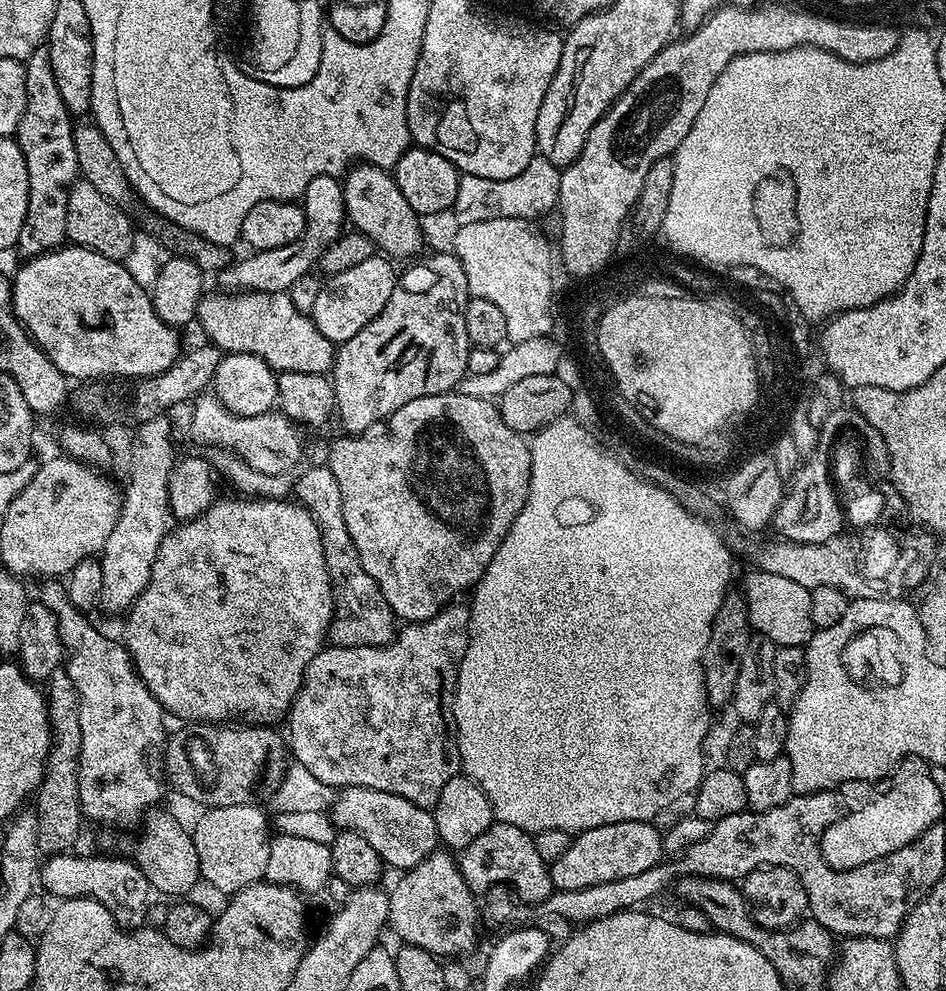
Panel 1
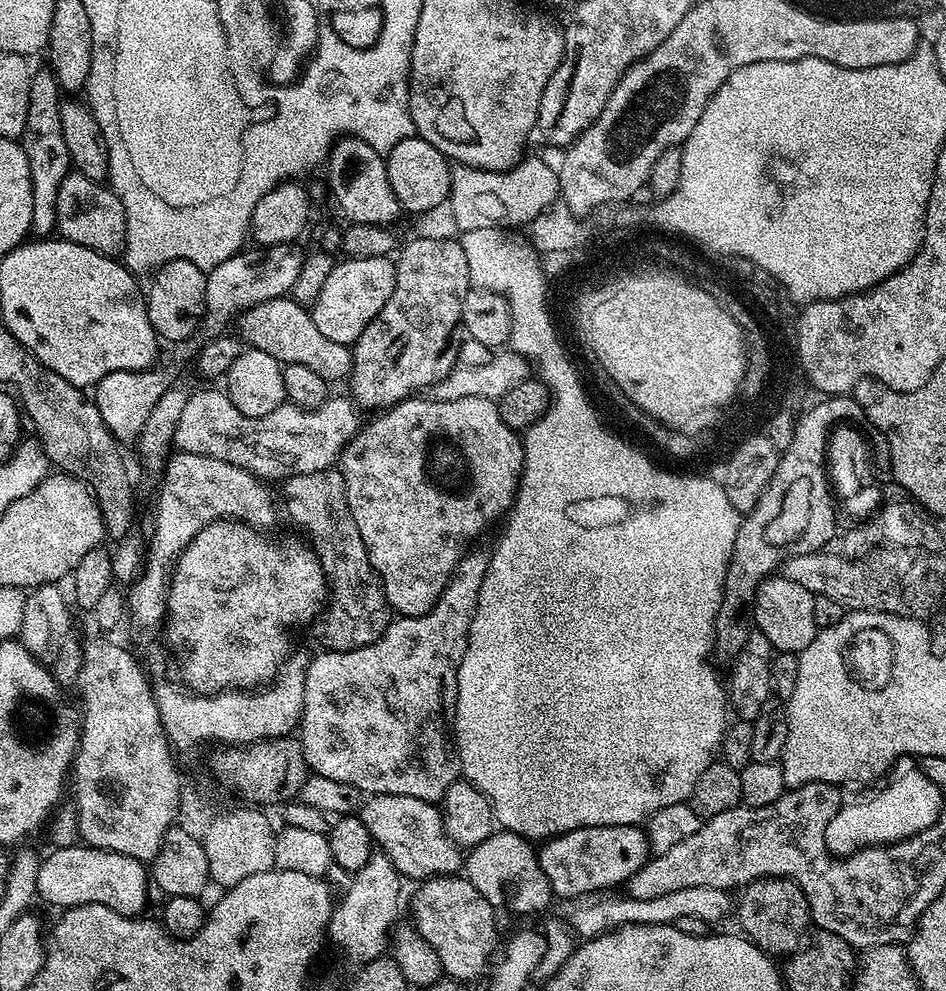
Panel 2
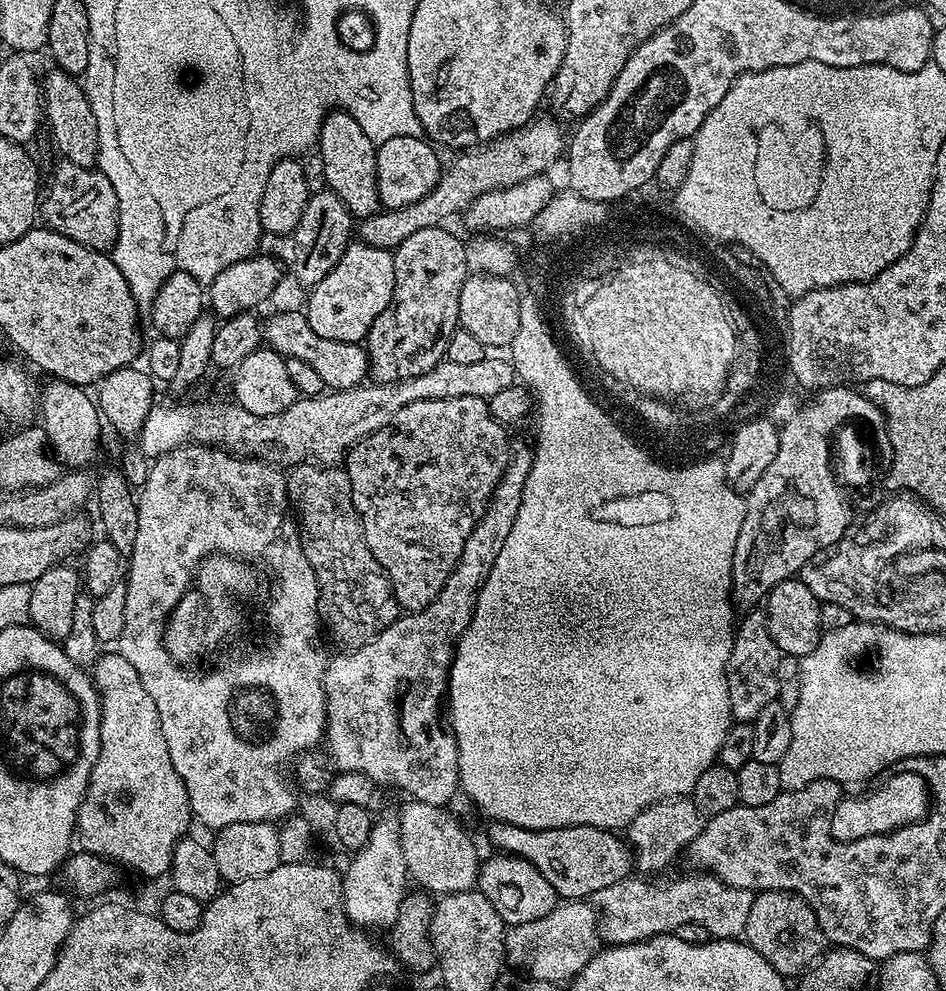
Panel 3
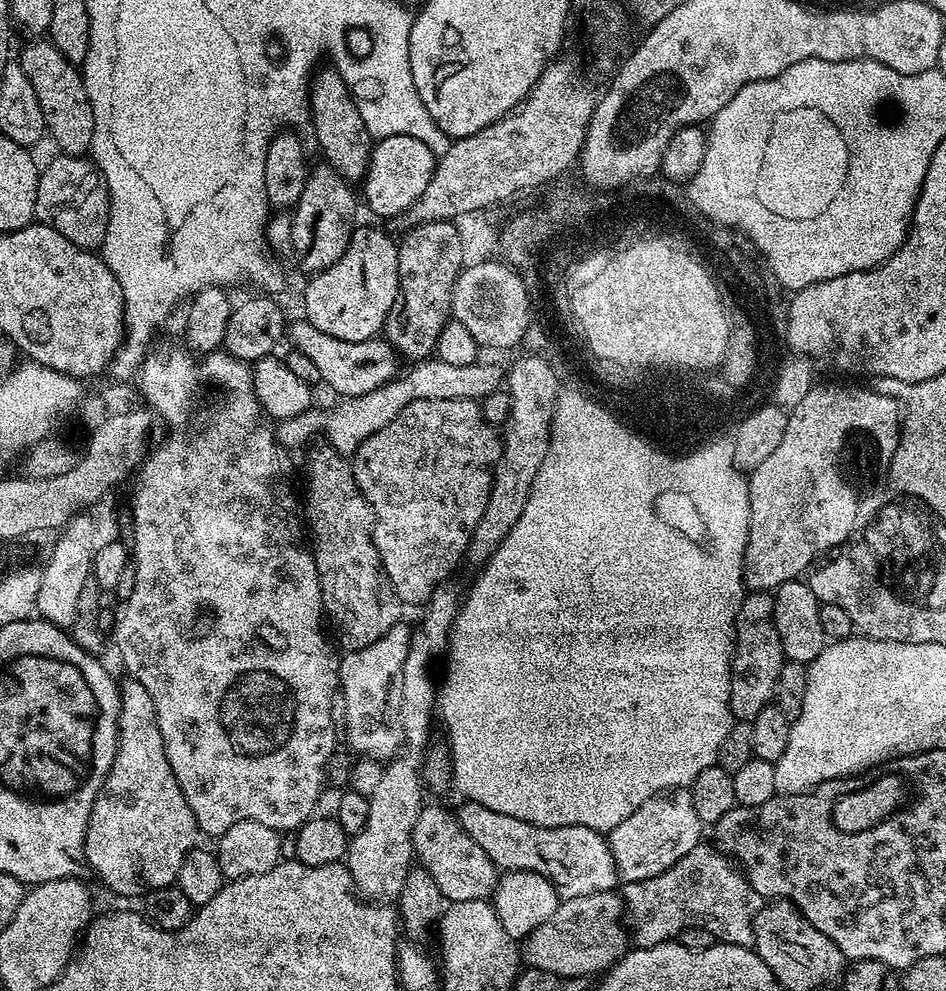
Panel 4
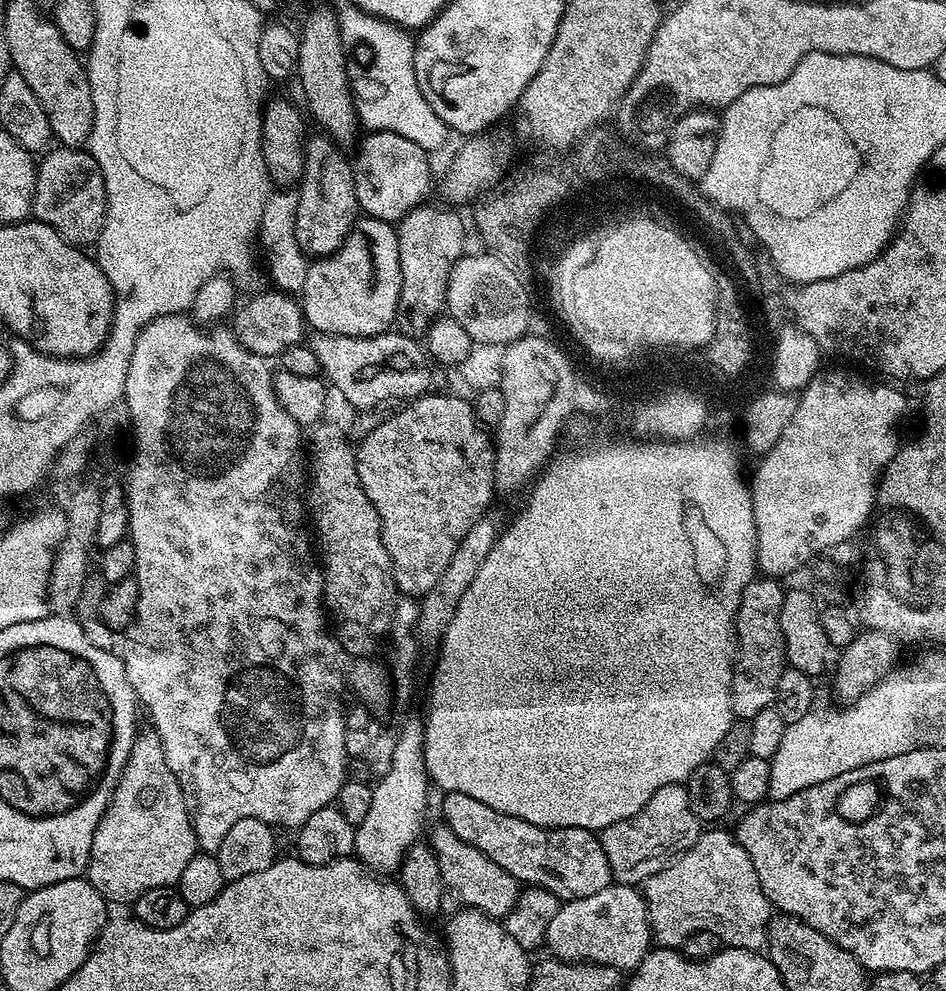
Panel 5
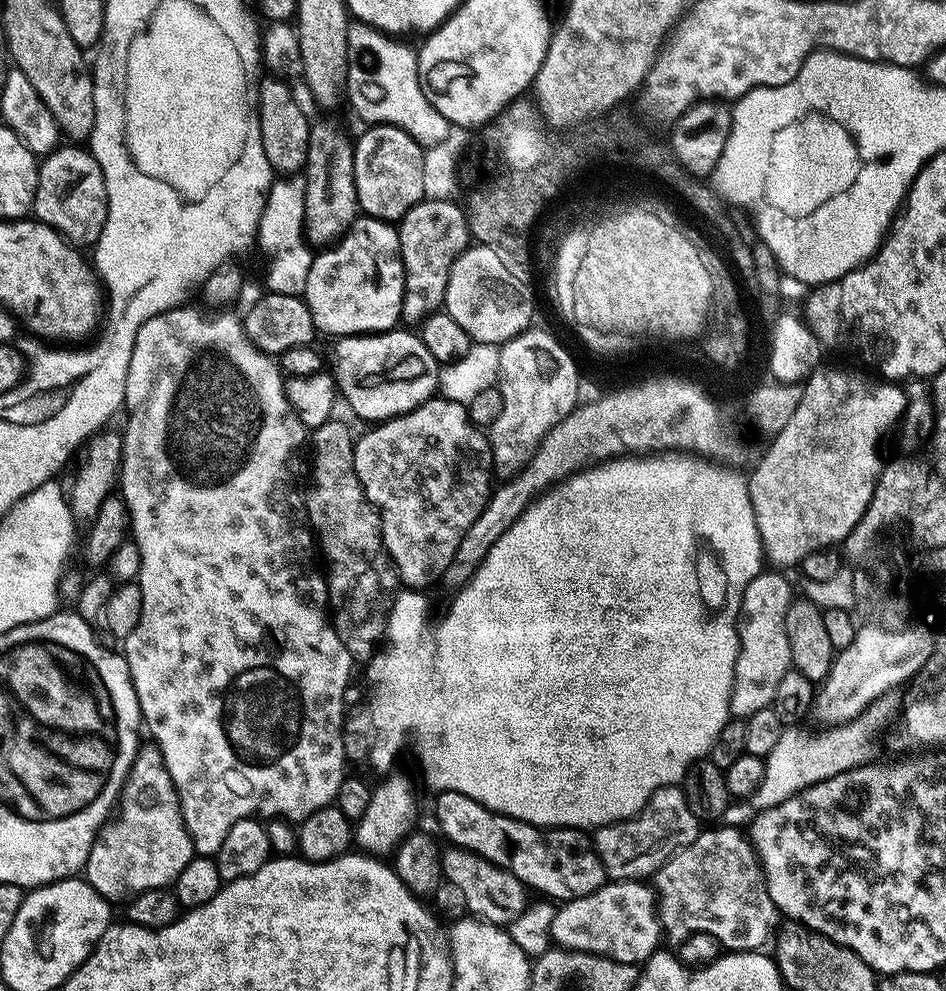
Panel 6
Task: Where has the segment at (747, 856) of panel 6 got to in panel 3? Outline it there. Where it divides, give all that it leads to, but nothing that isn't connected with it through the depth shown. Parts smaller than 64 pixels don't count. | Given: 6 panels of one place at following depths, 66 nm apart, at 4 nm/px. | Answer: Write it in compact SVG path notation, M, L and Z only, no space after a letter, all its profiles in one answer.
M690 872L688 876L680 876L668 882L652 884L646 878L634 876L616 882L613 886L595 891L588 898L589 903L597 912L598 932L605 945L635 944L638 941L648 940L650 937L671 935L674 930L683 924L694 923L706 928L715 939L735 939L743 935L750 906L753 905L753 893L738 887L730 887L711 873Z

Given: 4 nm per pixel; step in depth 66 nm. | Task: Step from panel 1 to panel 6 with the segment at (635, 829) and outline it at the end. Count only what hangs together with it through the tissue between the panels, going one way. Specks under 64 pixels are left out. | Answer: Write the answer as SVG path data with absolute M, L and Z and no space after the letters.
M442 792L435 799L436 824L441 832L439 835L444 835L449 845L478 854L486 858L486 862L508 869L523 882L525 888L533 893L541 892L544 895L541 897L551 898L556 902L570 901L578 899L579 896L589 895L606 883L604 867L598 858L593 841L589 837L587 840L584 837L587 835L579 828L536 828L518 818L492 812L486 806L474 802L474 798L466 798L466 794L457 792Z

